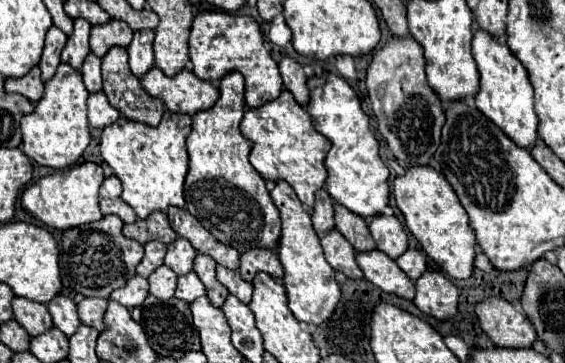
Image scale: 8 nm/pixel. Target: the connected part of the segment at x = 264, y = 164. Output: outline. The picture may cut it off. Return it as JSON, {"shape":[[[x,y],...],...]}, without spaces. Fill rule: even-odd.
{"shape":[[[282,91],[280,97],[274,101],[246,109],[240,131],[252,143],[250,163],[254,165],[254,169],[268,181],[288,181],[294,187],[306,211],[312,211],[314,193],[326,181],[324,157],[330,149],[330,141],[314,129],[306,109],[300,103],[296,103],[292,93]]]}

